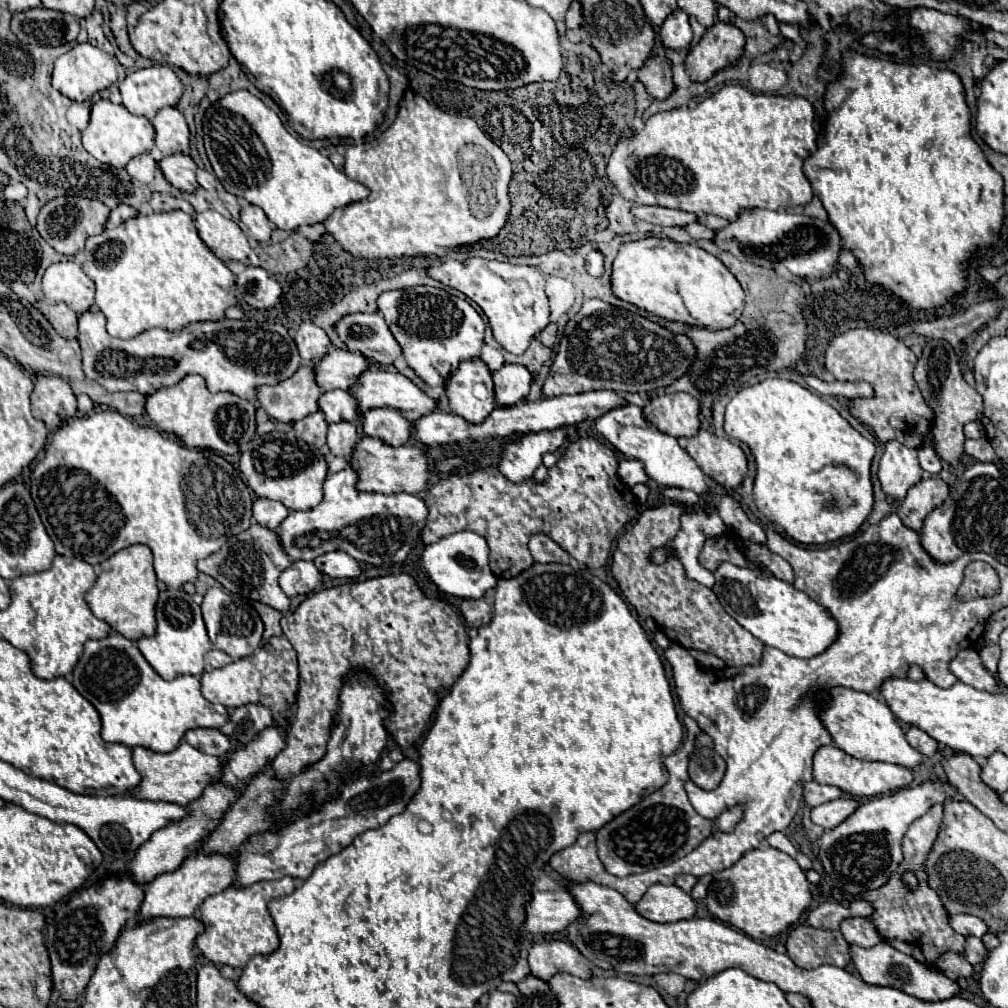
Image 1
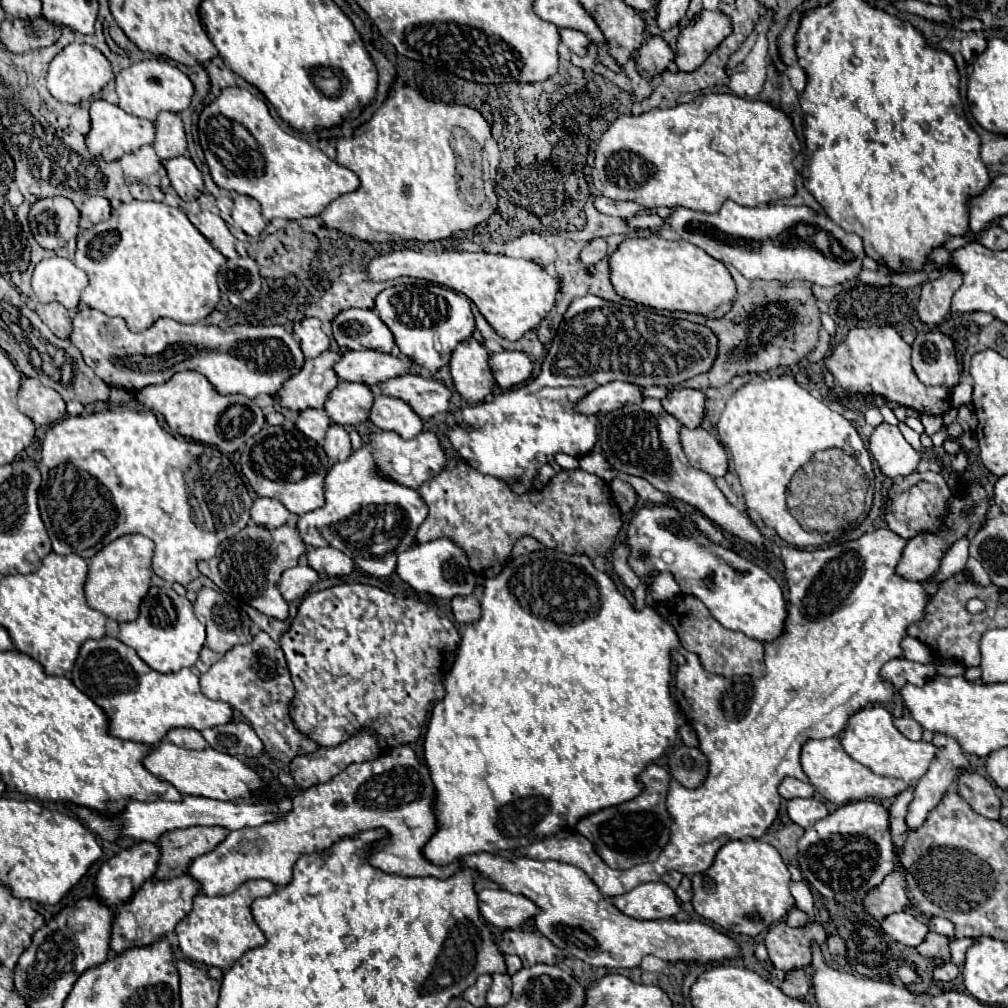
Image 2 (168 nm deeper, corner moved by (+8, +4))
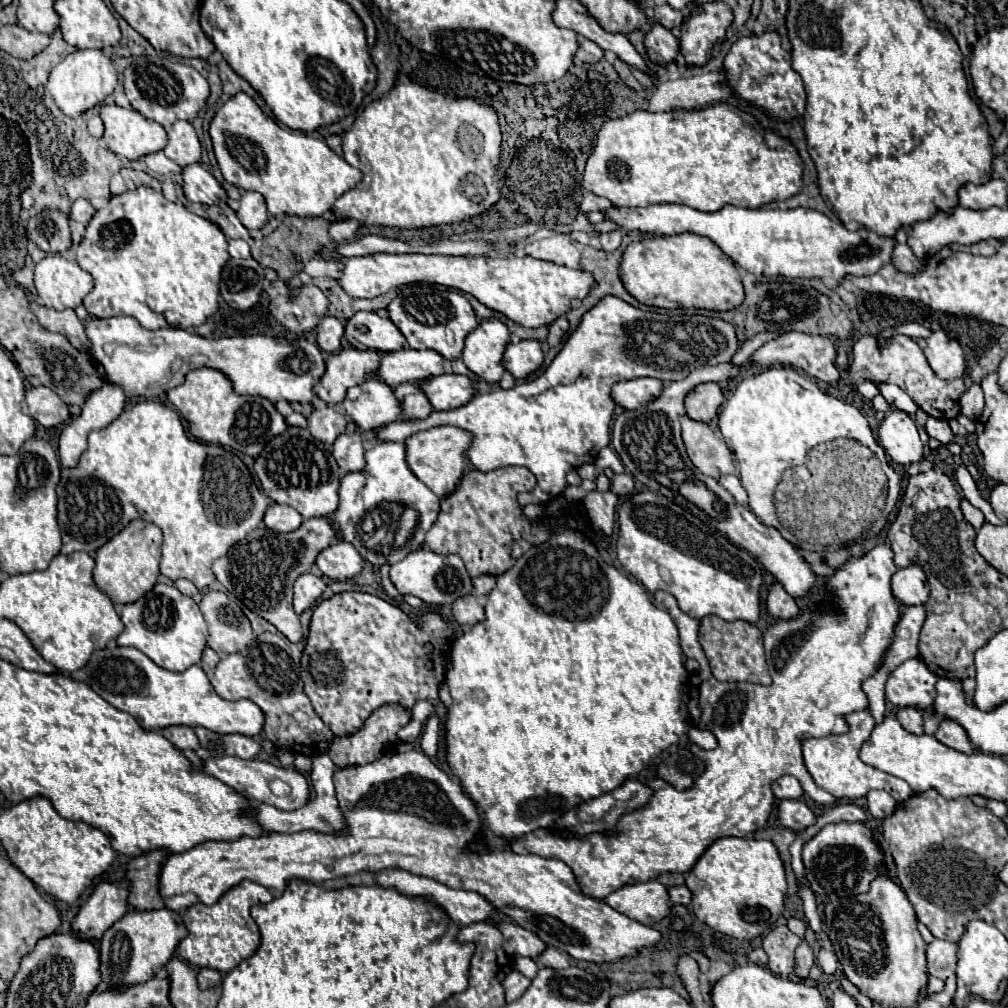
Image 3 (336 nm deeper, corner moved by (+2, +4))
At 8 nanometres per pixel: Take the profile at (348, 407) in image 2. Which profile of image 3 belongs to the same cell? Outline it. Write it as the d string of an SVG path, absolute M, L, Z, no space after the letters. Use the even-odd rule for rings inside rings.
M368 380L348 390L342 406L362 430L376 430L388 422L396 422L402 414L394 390L380 380Z

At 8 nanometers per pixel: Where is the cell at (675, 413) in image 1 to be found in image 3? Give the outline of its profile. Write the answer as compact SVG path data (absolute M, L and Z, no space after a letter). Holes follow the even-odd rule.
M716 382L698 384L686 398L686 414L698 422L710 422L718 414L722 402L724 394Z

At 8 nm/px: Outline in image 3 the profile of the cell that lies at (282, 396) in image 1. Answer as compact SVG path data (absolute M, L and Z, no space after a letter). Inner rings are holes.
M356 348L332 354L326 360L328 370L324 372L324 378L316 384L318 398L322 398L328 406L340 404L348 388L358 386L370 378L376 378L380 358L382 352L378 350L356 350Z

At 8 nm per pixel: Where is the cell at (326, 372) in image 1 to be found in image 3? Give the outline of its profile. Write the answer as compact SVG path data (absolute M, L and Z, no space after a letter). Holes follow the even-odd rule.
M402 348L398 352L388 352L378 368L378 378L392 388L402 382L420 384L440 374L444 374L444 358L436 350Z

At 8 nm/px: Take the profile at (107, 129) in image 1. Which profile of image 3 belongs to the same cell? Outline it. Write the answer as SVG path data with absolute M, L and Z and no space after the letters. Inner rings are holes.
M104 104L100 116L106 128L102 136L104 142L114 154L120 154L128 160L136 160L146 154L164 150L168 142L166 130L158 122L144 118L132 108Z

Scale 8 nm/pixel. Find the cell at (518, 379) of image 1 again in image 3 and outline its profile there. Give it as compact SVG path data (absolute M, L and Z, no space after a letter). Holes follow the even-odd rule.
M518 340L510 342L504 352L504 368L516 378L526 378L536 372L544 362L542 342L538 340Z

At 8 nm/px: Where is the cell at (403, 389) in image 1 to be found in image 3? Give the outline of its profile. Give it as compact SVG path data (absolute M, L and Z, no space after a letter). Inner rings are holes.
M442 374L436 378L428 378L420 384L420 388L428 394L434 410L460 408L478 394L472 378L460 374Z

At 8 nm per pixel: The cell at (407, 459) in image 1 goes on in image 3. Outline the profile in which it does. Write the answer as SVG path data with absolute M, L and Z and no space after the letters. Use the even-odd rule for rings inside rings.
M438 426L438 428L424 430L420 434L414 434L406 442L408 466L438 498L444 498L452 494L462 480L464 456L472 444L472 438L474 436L468 430L462 430L456 426Z

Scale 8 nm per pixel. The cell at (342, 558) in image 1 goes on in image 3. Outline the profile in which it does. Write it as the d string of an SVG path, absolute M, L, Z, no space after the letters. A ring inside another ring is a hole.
M338 540L318 554L316 566L332 580L346 580L362 570L364 560L350 542Z

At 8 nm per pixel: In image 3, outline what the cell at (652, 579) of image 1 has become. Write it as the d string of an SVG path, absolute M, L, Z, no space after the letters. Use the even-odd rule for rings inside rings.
M706 616L700 624L700 644L708 656L712 674L720 682L752 682L752 684L770 684L772 678L768 674L768 664L762 646L762 632L746 622L734 620L726 622L718 616Z

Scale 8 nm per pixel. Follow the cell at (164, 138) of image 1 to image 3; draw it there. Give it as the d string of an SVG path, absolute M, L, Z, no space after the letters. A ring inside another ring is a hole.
M178 120L168 128L168 144L164 148L164 154L182 168L200 162L202 148L190 122Z

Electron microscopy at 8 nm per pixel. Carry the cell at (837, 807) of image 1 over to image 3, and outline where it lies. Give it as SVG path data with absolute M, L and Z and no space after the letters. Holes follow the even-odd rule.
M780 800L778 804L778 822L784 828L802 832L814 824L814 812L800 800Z

